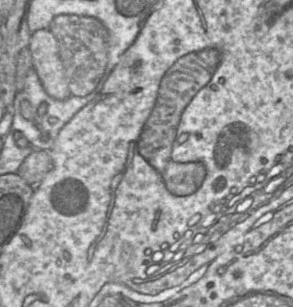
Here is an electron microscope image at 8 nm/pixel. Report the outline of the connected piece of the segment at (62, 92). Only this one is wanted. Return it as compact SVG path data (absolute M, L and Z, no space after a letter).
M40 29L31 34L29 50L33 68L49 96L64 100L71 96L63 64L59 56L59 46L49 29Z

